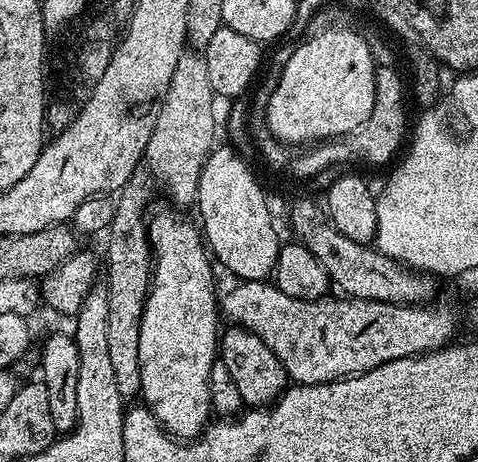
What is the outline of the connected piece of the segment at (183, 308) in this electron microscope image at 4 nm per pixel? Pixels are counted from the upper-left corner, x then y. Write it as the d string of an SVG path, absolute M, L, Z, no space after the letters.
M158 213L149 218L152 276L150 294L146 297L140 323L140 397L163 429L175 439L197 438L211 420L209 372L219 356L220 297L219 294L214 294L215 266L199 226L191 221L185 221L178 213Z

